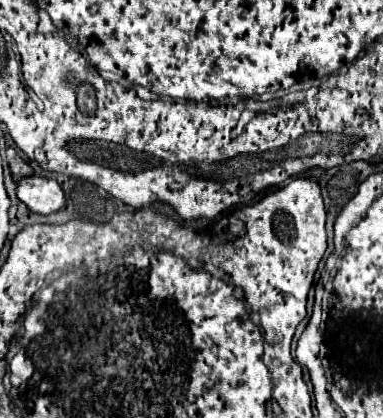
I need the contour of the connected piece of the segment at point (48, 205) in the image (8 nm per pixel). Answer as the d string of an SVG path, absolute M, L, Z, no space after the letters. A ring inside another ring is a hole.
M31 175L19 181L17 197L35 213L49 215L65 207L65 193L53 177Z

